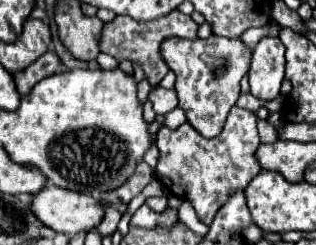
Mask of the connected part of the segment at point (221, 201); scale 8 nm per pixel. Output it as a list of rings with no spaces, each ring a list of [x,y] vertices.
[[[233,107],[233,111],[229,111],[229,119],[225,121],[221,135],[213,139],[205,139],[189,123],[183,123],[175,131],[161,127],[157,133],[159,161],[155,175],[173,195],[191,201],[199,219],[205,225],[211,225],[217,211],[227,203],[229,195],[243,189],[261,171],[255,159],[259,143],[257,117],[241,107]]]

